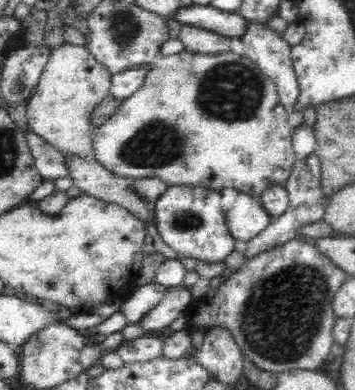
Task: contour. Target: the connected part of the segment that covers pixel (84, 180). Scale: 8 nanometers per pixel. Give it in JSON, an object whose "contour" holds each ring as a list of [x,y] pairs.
{"contour":[[[65,156],[65,166],[69,170],[73,186],[81,188],[85,196],[95,196],[111,204],[121,204],[143,224],[157,222],[153,204],[149,204],[147,200],[143,202],[137,194],[133,194],[133,190],[125,182],[121,182],[119,176],[103,168],[101,162],[89,160],[87,156]]]}

